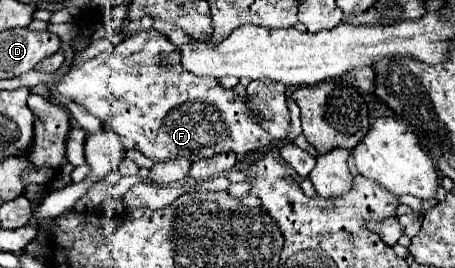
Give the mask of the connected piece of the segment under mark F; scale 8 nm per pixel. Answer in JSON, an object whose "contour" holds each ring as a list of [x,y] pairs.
{"contour":[[[153,28],[141,30],[125,38],[113,50],[103,52],[81,66],[65,70],[57,84],[57,92],[99,116],[115,134],[131,138],[137,144],[137,150],[153,162],[165,162],[171,158],[187,158],[197,162],[227,150],[235,154],[247,154],[271,144],[273,138],[261,130],[255,118],[247,112],[245,98],[237,96],[233,90],[225,90],[215,78],[203,78],[185,72],[181,68],[180,57],[179,47],[171,44],[163,34],[155,32]]]}

